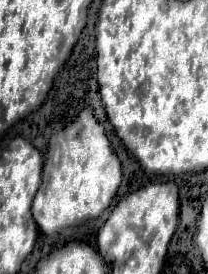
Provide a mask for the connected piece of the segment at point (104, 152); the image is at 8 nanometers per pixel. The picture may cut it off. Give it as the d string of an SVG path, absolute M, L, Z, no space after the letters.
M85 107L67 127L49 139L43 181L33 199L33 217L41 233L53 235L61 227L79 225L85 219L99 217L109 207L119 185L121 161L113 153L103 127L93 115L93 109Z

